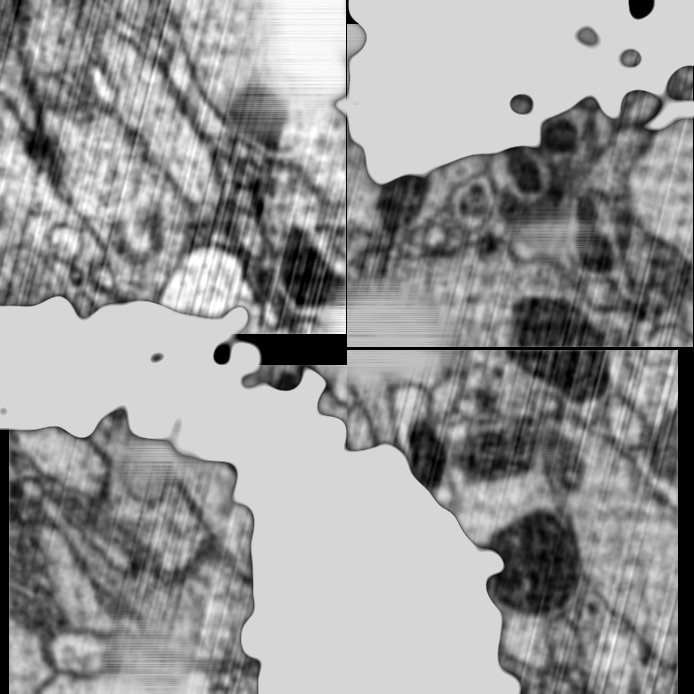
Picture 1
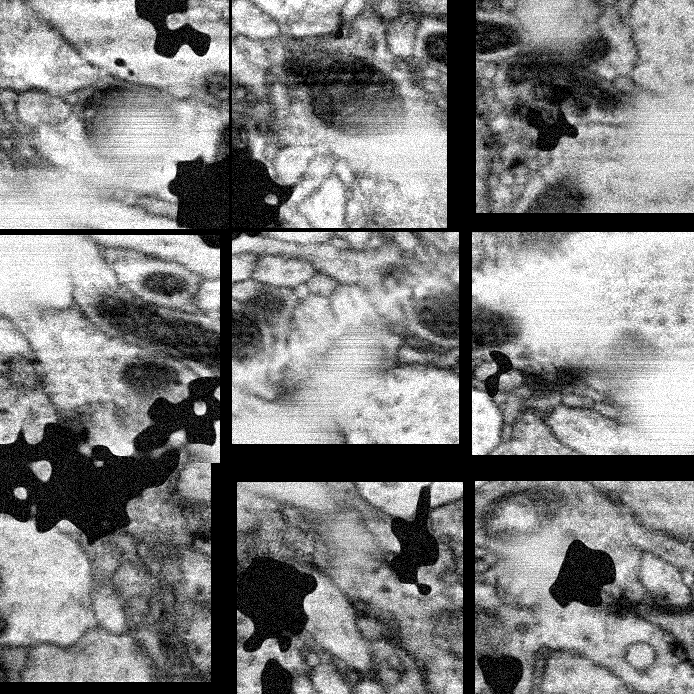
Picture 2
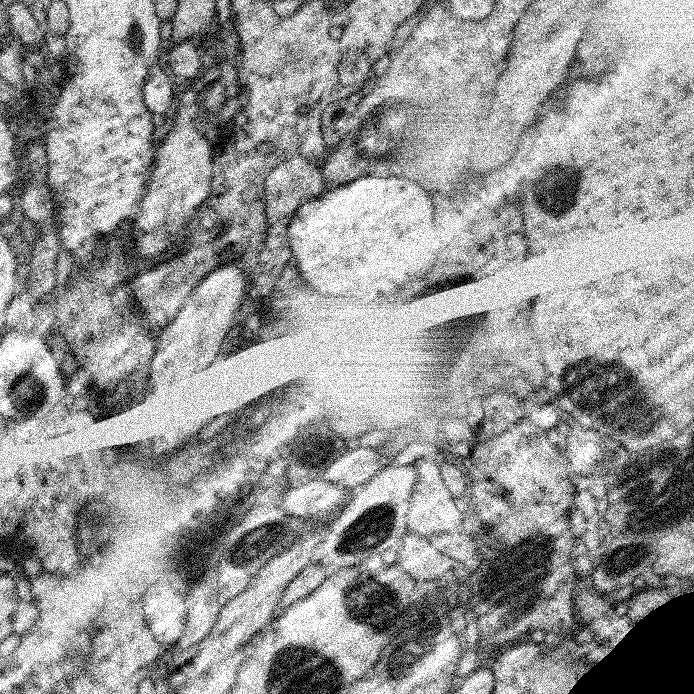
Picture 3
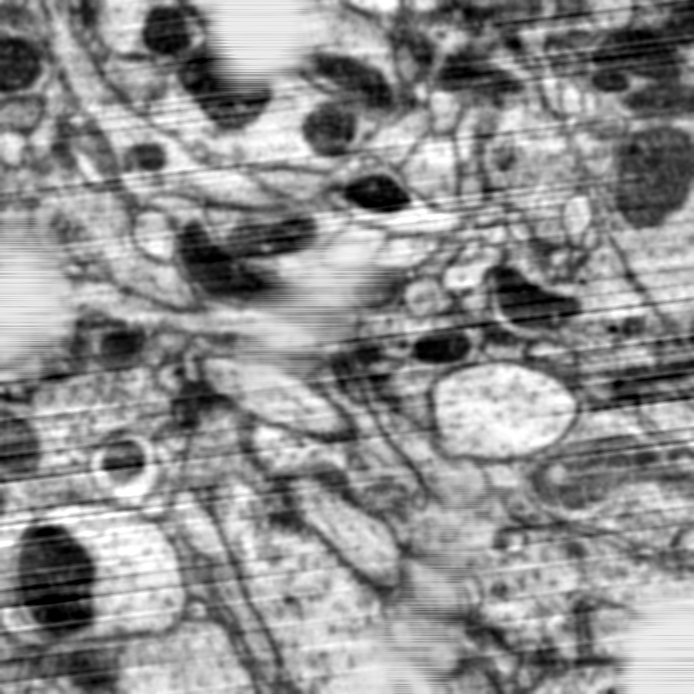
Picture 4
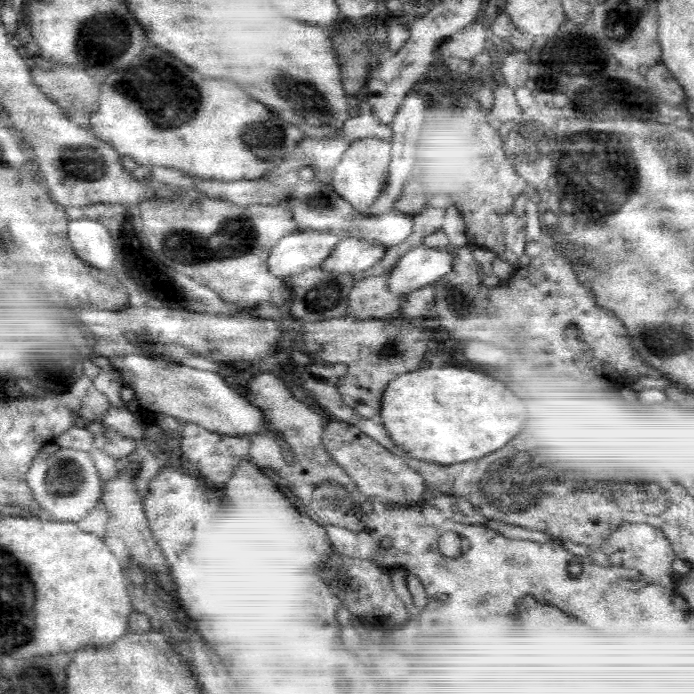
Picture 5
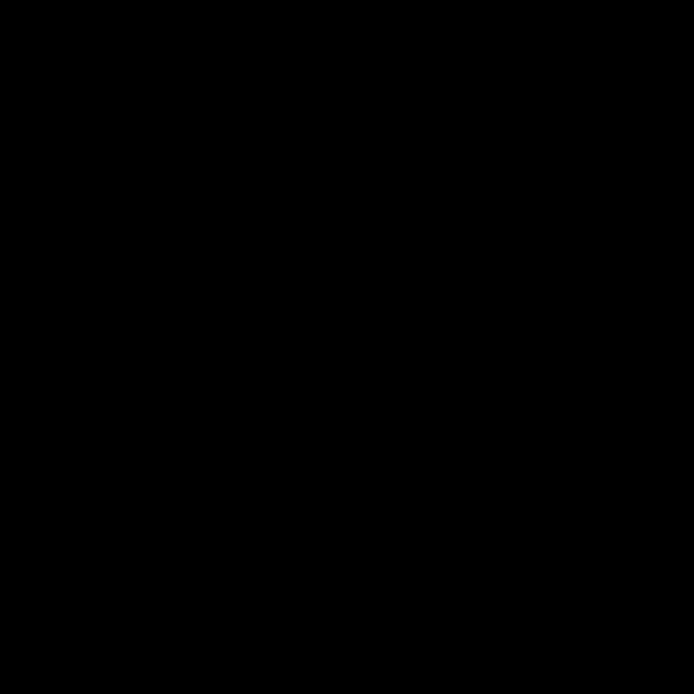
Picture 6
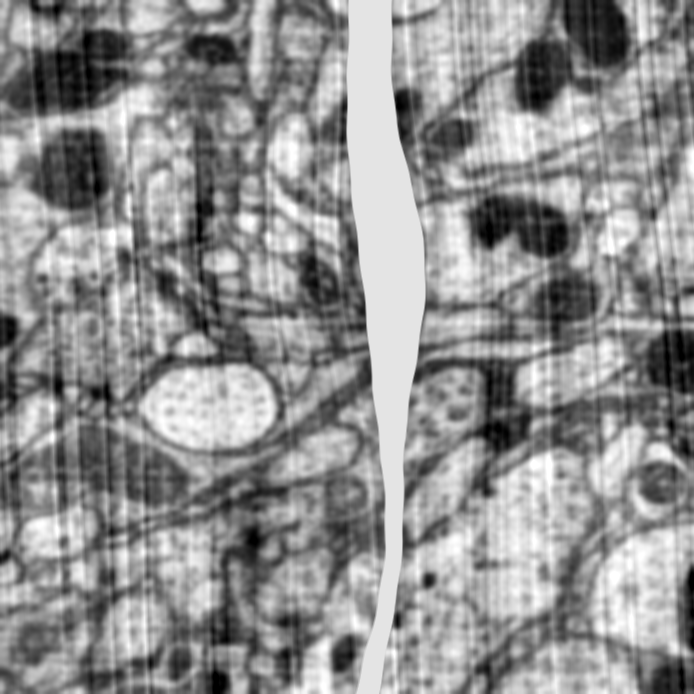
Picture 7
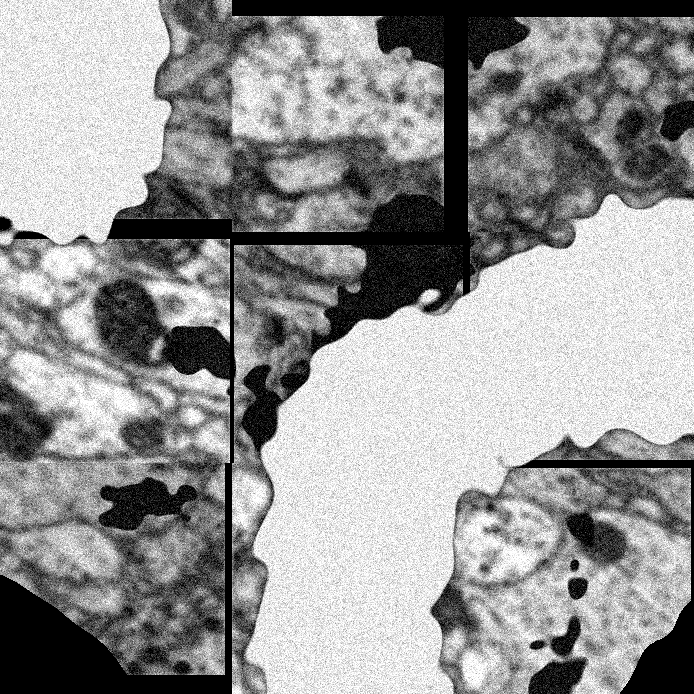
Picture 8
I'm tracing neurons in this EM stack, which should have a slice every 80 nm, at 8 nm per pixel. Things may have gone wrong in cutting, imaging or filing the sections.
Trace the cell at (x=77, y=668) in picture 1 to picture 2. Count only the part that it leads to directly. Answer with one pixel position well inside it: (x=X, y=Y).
(x=108, y=606)

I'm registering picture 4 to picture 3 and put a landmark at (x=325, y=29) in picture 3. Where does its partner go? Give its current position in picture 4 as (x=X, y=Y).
(x=570, y=599)

